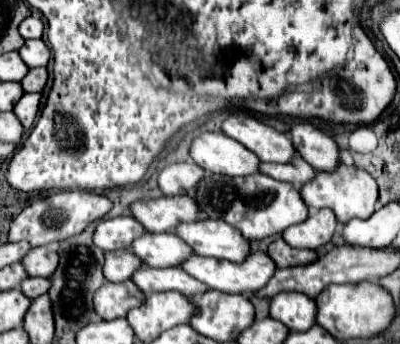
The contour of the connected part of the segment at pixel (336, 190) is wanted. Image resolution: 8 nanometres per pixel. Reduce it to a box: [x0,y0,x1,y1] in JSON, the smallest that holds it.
[301,165,377,225]

